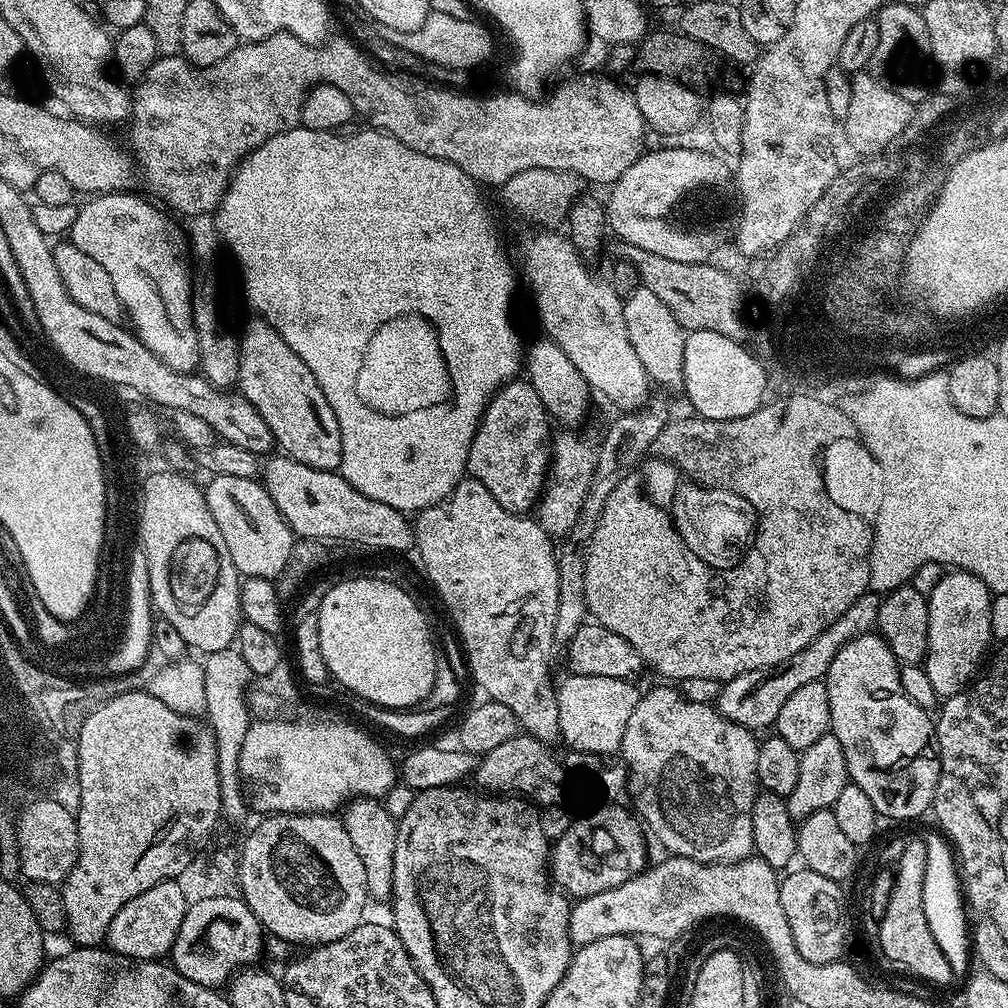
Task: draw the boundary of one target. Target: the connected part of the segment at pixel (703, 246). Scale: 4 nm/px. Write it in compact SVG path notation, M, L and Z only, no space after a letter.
M660 148L657 152L645 151L639 156L611 185L612 192L606 196L606 224L616 231L621 240L634 246L642 246L642 250L650 250L650 254L659 254L662 258L670 258L673 262L694 262L702 264L711 261L712 242L706 242L702 234L686 234L676 228L660 228L660 214L664 214L670 204L688 188L702 182L726 182L729 169L720 165L708 152L699 152L696 148Z

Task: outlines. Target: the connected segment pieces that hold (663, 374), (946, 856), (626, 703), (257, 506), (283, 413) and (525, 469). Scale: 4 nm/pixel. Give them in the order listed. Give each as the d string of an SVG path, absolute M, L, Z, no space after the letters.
M636 286L629 296L623 297L624 321L626 334L630 334L630 346L642 361L649 381L656 384L665 393L684 391L684 337L686 330L670 314L670 310L658 299L649 288Z
M938 832L925 835L926 869L925 881L922 882L922 906L929 923L930 932L934 935L938 948L946 955L951 964L953 975L960 976L971 963L970 922L966 920L966 904L958 871L955 853L947 839Z
M565 675L564 685L556 693L558 702L558 726L560 740L568 743L569 749L577 752L616 754L620 751L622 736L634 706L638 706L641 689L635 688L632 680L622 678L598 678L597 676Z
M212 476L207 488L203 489L206 506L218 522L218 530L222 530L222 539L226 542L226 550L230 550L230 558L234 566L240 571L241 577L266 578L275 581L282 574L286 566L286 558L290 558L290 550L294 543L292 527L282 518L278 506L274 506L274 498L264 489L259 479L230 478L229 476Z
M252 318L252 321L245 326L244 332L239 333L239 338L240 361L236 379L238 392L241 396L246 397L250 406L254 406L254 410L258 410L258 414L262 414L266 426L270 426L273 441L278 445L279 451L290 459L302 462L314 470L337 471L342 462L342 430L338 426L338 418L334 414L334 410L330 410L330 402L326 402L326 394L322 394L322 386L318 386L318 378L314 378L310 366L306 366L306 362L302 362L302 358L298 358L298 354L294 354L294 350L290 350L290 346L286 346L286 342L282 342L278 330L270 327L265 320Z
M517 378L501 384L489 400L488 409L470 442L467 475L482 482L506 510L531 513L537 507L552 462L554 431L551 427L542 398L538 398L527 379Z

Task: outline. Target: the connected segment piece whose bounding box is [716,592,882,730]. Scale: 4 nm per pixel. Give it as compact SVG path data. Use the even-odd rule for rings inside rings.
M864 593L855 600L846 613L842 614L841 618L838 618L837 622L832 623L822 634L818 634L809 646L798 651L793 658L788 658L786 662L769 669L766 673L752 671L725 681L720 689L716 707L727 720L742 725L744 728L761 730L760 728L766 726L771 727L775 723L778 711L782 710L783 703L790 698L791 694L794 694L795 690L798 690L799 686L823 679L834 660L834 654L847 641L852 641L875 629L881 602L882 598L879 593Z

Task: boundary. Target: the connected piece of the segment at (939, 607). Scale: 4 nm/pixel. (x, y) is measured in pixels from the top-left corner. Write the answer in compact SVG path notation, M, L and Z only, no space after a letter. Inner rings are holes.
M948 570L941 575L940 581L927 598L930 630L928 652L922 666L937 697L947 698L963 692L981 671L980 663L988 652L988 643L994 640L990 626L993 593L974 574Z

